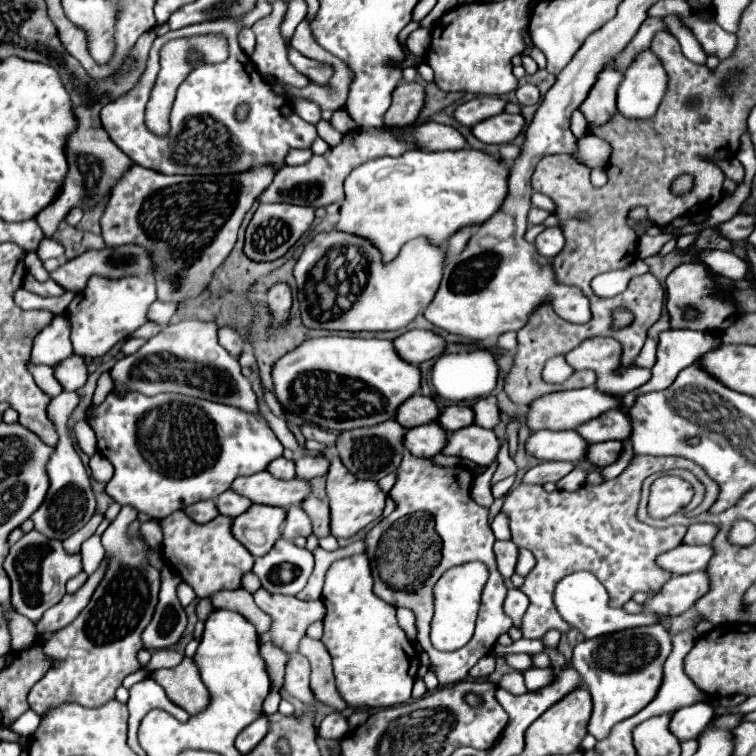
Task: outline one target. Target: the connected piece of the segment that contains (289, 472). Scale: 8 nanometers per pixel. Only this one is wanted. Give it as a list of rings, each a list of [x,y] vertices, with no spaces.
[[[277,458],[277,460],[273,460],[273,464],[269,464],[267,470],[281,480],[293,480],[295,478],[295,462],[293,460]]]

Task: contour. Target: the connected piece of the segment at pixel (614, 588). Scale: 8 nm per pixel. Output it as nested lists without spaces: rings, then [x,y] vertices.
[[[633,456],[629,466],[613,480],[601,484],[583,484],[575,492],[555,490],[545,492],[539,484],[519,484],[515,486],[503,504],[503,514],[509,518],[511,540],[519,548],[527,548],[537,558],[535,568],[525,578],[521,590],[529,596],[531,604],[523,620],[523,638],[543,638],[551,628],[559,632],[569,632],[553,604],[553,590],[557,582],[573,572],[587,570],[597,576],[597,580],[609,592],[609,604],[623,608],[625,602],[633,598],[635,592],[657,594],[661,586],[671,578],[671,572],[657,566],[657,556],[677,548],[687,532],[685,526],[675,528],[653,528],[637,520],[637,506],[641,498],[641,484],[647,476],[663,472],[669,468],[685,468],[699,476],[707,486],[705,504],[715,502],[719,496],[719,486],[713,482],[705,470],[685,458],[657,458],[657,456]]]

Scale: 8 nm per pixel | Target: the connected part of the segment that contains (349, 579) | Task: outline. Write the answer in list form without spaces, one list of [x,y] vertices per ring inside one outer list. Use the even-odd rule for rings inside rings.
[[[363,552],[333,562],[325,576],[321,600],[327,608],[321,642],[333,658],[337,690],[343,700],[351,708],[387,708],[405,704],[411,698],[419,656],[397,624],[395,606],[373,592],[369,556]]]

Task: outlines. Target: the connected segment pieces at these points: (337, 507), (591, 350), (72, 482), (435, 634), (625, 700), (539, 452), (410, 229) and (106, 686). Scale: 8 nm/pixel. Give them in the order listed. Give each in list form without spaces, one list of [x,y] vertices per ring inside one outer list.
[[[329,456],[331,468],[327,474],[327,496],[331,506],[331,534],[335,538],[351,538],[359,530],[363,530],[367,524],[375,522],[385,508],[387,494],[377,486],[373,480],[357,480],[343,464],[337,460],[337,456]]]
[[[589,338],[581,342],[581,346],[573,348],[565,360],[575,371],[587,368],[595,370],[597,388],[603,392],[617,392],[617,396],[637,390],[651,378],[647,368],[637,366],[627,368],[623,374],[617,372],[617,364],[621,364],[621,344],[617,344],[613,338]]]
[[[65,392],[65,394],[59,394],[57,398],[53,398],[47,406],[49,418],[59,432],[59,442],[47,462],[47,474],[49,474],[49,482],[51,482],[49,492],[47,492],[43,504],[31,514],[31,520],[41,534],[45,534],[47,538],[55,538],[55,540],[65,540],[71,534],[75,534],[77,530],[81,530],[97,510],[97,500],[95,500],[95,494],[91,488],[87,468],[83,466],[83,462],[75,450],[73,434],[69,428],[69,420],[71,420],[71,414],[77,408],[77,404],[79,404],[79,394]]]
[[[469,562],[469,564],[463,564],[463,566],[455,566],[455,568],[449,568],[435,584],[433,588],[434,604],[435,604],[435,616],[433,616],[433,622],[431,622],[431,642],[437,650],[459,650],[457,644],[461,642],[461,636],[473,636],[477,614],[479,612],[481,604],[481,590],[487,582],[487,568],[485,564],[481,562]]]
[[[661,624],[627,628],[601,638],[583,640],[573,650],[573,668],[583,676],[593,698],[589,734],[603,740],[613,724],[637,714],[655,696],[663,680],[663,664],[671,654],[671,636]]]
[[[539,430],[527,440],[527,452],[539,460],[569,460],[585,458],[589,442],[575,430]]]
[[[463,148],[455,152],[429,152],[429,150],[413,150],[405,152],[399,158],[383,156],[377,160],[369,160],[355,168],[345,180],[345,200],[339,208],[339,222],[335,230],[349,232],[369,240],[379,252],[381,260],[393,260],[401,246],[411,238],[427,238],[433,246],[443,246],[457,230],[465,226],[481,226],[489,220],[507,198],[507,180],[509,168],[499,156]]]
[[[123,506],[119,516],[103,532],[105,558],[109,558],[107,574],[81,614],[43,644],[43,652],[49,656],[51,666],[29,692],[29,706],[39,716],[69,702],[85,708],[99,708],[115,698],[115,690],[125,676],[141,668],[137,660],[137,652],[143,648],[141,632],[155,612],[161,580],[159,570],[147,560],[151,546],[145,538],[129,538],[129,526],[137,520],[137,514],[137,508]]]

